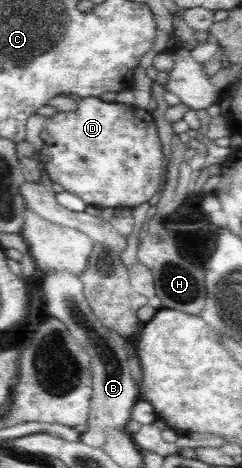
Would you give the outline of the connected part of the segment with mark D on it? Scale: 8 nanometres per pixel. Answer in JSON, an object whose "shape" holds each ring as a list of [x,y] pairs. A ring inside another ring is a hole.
{"shape":[[[89,96],[86,98],[78,98],[77,106],[71,112],[57,112],[51,117],[46,118],[46,126],[48,138],[44,140],[44,145],[36,156],[40,156],[40,163],[43,163],[47,174],[53,183],[61,184],[64,190],[69,194],[74,194],[84,200],[87,204],[93,204],[97,208],[101,208],[104,213],[108,215],[109,212],[113,213],[116,208],[137,208],[143,202],[148,200],[159,190],[161,186],[161,173],[163,162],[163,146],[159,139],[159,132],[157,131],[157,124],[153,119],[153,115],[141,108],[137,109],[133,106],[125,106],[125,104],[118,104],[117,102],[103,102],[99,97]]]}

